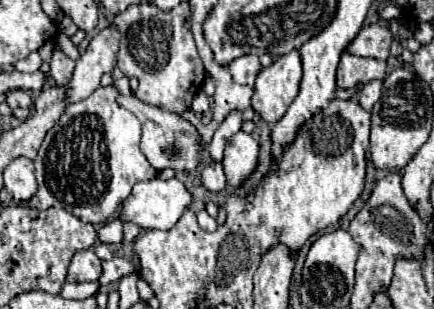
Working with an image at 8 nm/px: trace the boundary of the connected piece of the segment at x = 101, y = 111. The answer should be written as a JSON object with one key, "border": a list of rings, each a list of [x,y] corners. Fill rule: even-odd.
{"border":[[[114,86],[98,88],[90,98],[68,106],[48,130],[34,160],[38,192],[30,198],[30,208],[64,208],[82,222],[102,226],[124,204],[134,184],[156,176],[140,152],[140,122],[114,102],[116,94]]]}

